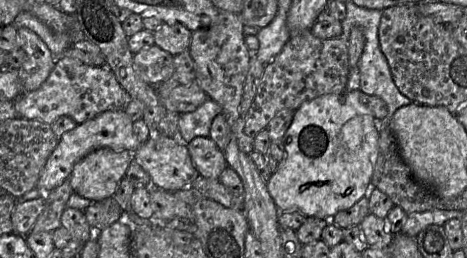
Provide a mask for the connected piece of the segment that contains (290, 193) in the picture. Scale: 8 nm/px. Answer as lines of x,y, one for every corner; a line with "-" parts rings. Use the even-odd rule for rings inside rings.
352,27
348,49
350,70
346,89
341,93
327,94
304,102
295,110
292,123
283,137
285,157
267,181
268,191
280,212
300,213
306,217
330,220
338,212
350,208
365,197
377,157
379,132
370,110
362,106
353,94
353,91
359,89
358,62
364,46
363,28

